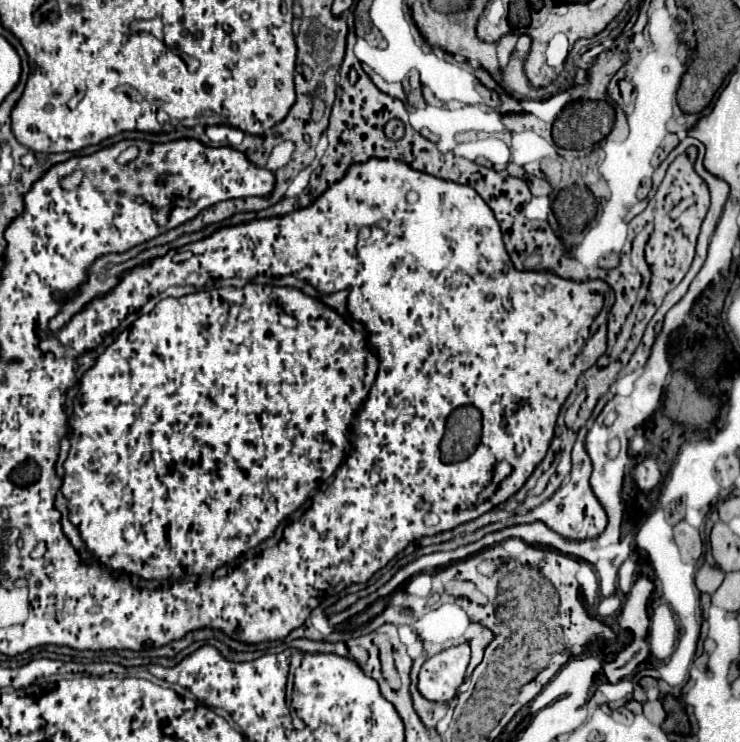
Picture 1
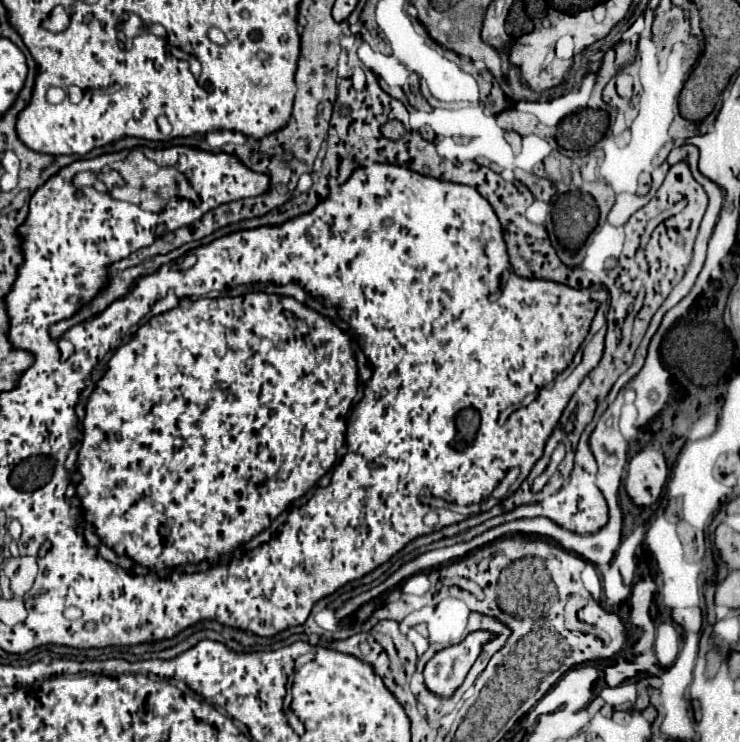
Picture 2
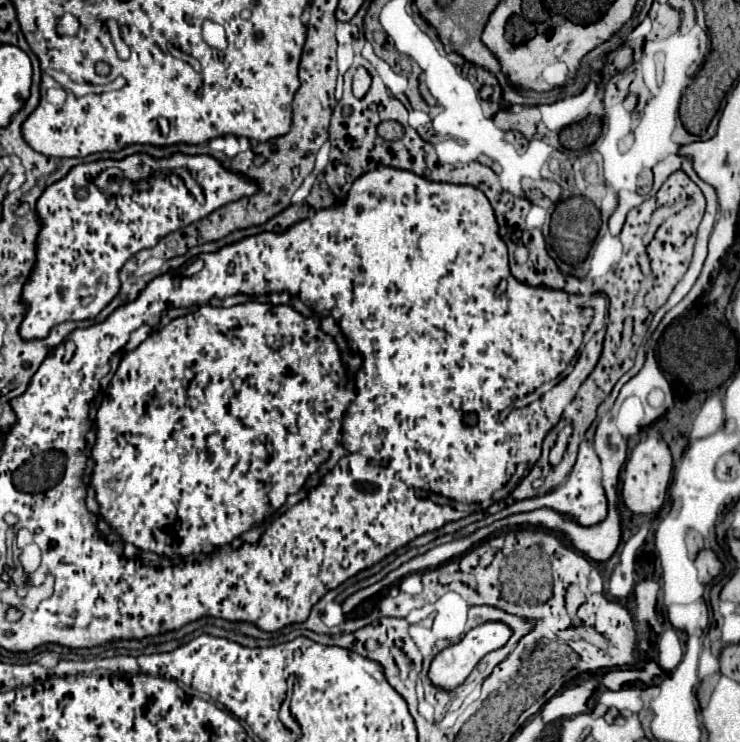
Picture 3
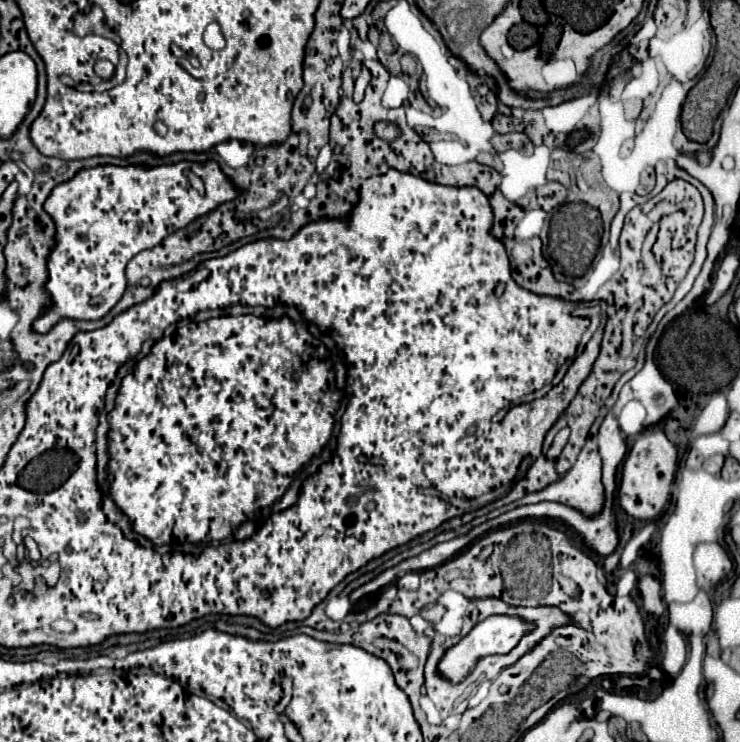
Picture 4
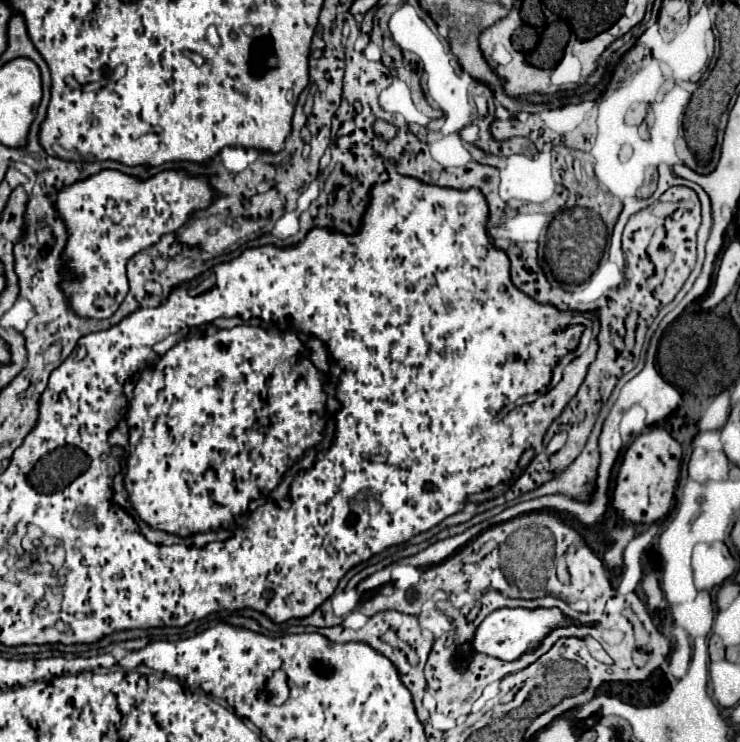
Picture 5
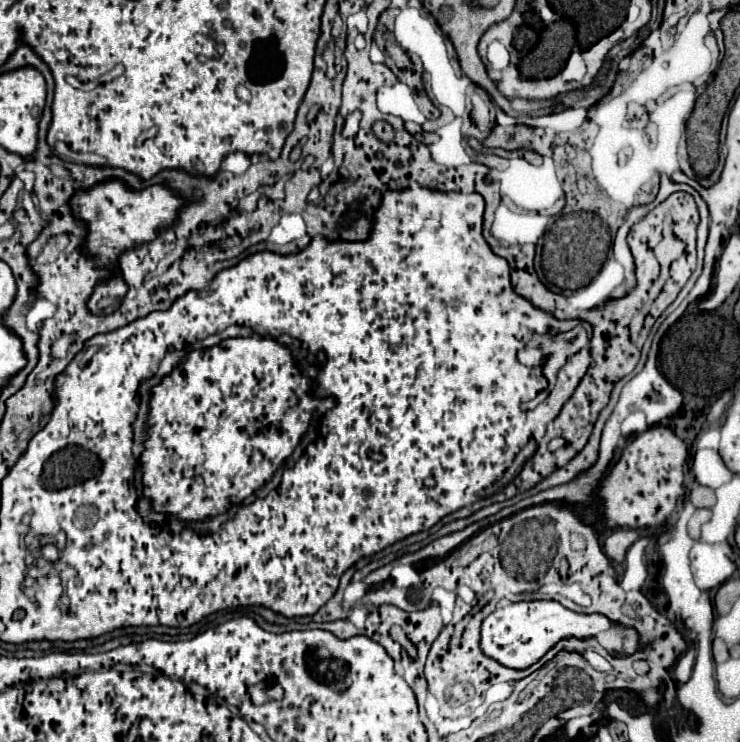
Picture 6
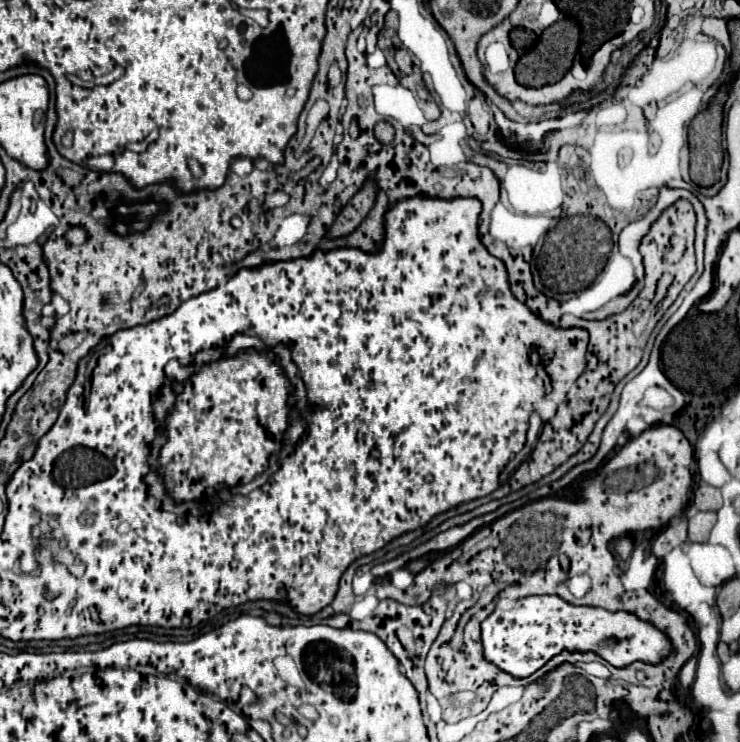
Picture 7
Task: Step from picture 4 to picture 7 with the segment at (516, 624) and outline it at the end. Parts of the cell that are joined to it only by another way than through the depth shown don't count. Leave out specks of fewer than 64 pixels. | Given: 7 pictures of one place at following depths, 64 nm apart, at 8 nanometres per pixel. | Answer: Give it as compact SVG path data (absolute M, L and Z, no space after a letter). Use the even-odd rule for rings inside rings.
M528 596L520 598L510 610L496 608L482 622L482 644L486 660L518 678L530 676L564 648L594 650L606 662L618 668L628 666L634 660L656 664L672 650L668 636L664 636L652 624L640 622L632 614L612 614L604 608L572 606L558 596ZM602 640L612 640L614 644L602 646Z

